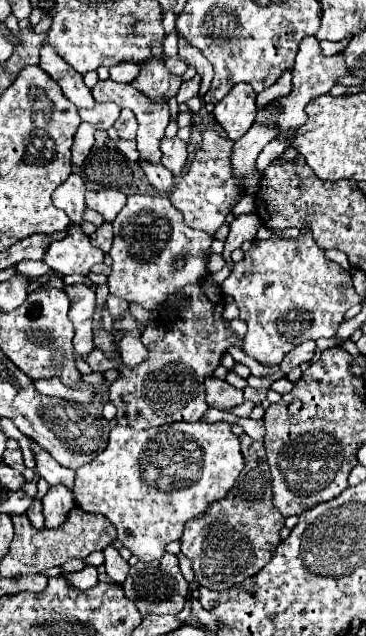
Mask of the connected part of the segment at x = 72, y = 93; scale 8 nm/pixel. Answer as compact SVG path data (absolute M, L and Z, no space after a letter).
M47 43L41 49L41 63L39 67L43 71L47 71L63 89L63 93L77 105L77 107L93 107L95 99L91 95L91 89L83 83L81 73L73 71L73 67L69 67Z

